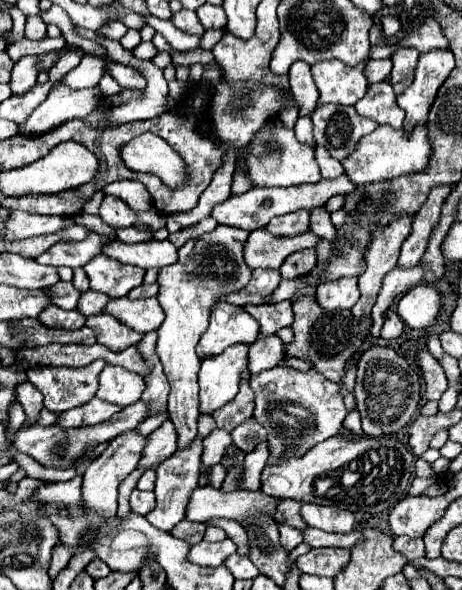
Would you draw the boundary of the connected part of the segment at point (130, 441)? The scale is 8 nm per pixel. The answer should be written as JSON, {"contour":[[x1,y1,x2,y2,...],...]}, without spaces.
{"contour":[[128,431,122,433,120,437,112,439,108,449,90,463,90,467,86,469,84,477,82,477,82,505,92,511,98,513,106,519,112,519,116,515,116,495,118,495,118,483,136,469,138,461,140,461,140,449,144,449,144,441,146,437,138,435,136,431]]}

